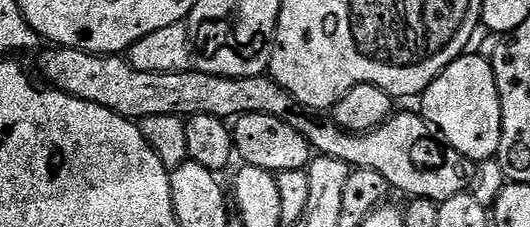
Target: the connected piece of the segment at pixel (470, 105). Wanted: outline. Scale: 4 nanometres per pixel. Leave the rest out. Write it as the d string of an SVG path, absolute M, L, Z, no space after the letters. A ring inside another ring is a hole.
M470 55L459 56L426 87L426 91L420 96L420 101L422 100L420 112L445 138L446 143L460 150L460 154L464 154L467 160L481 162L497 157L502 133L502 111L500 110L500 94L496 90L496 78L489 59L485 55L483 57Z

